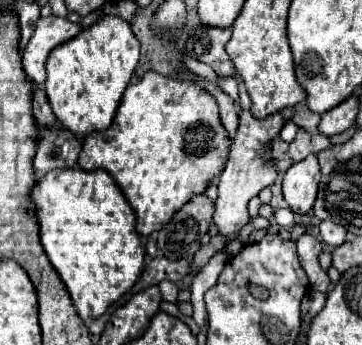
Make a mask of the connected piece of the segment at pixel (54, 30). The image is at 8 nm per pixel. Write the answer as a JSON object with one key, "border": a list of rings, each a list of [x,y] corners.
{"border":[[[42,16],[34,28],[34,34],[30,36],[30,42],[26,50],[22,52],[22,66],[26,76],[36,82],[38,86],[44,84],[46,80],[46,58],[52,48],[58,44],[74,38],[80,32],[80,26],[70,22],[68,18],[58,18],[58,16]]]}

